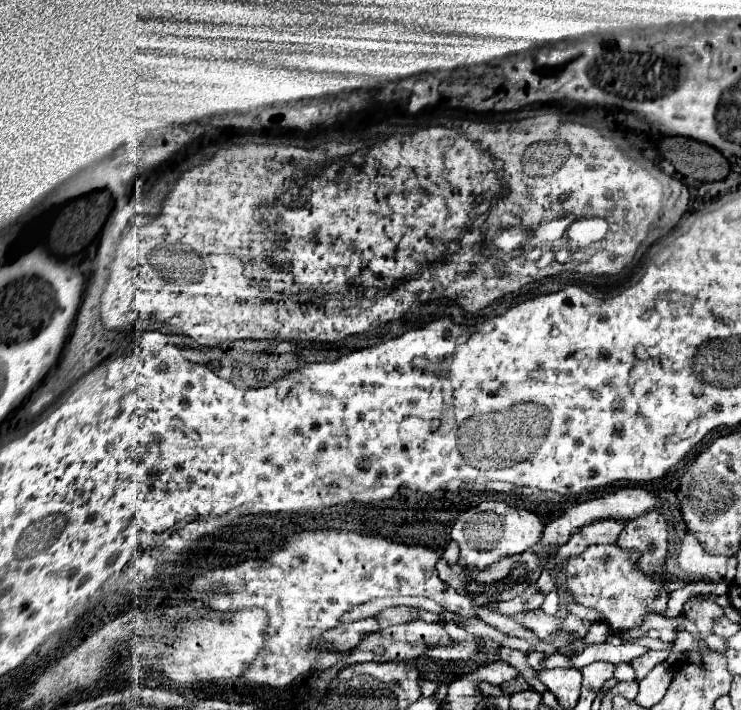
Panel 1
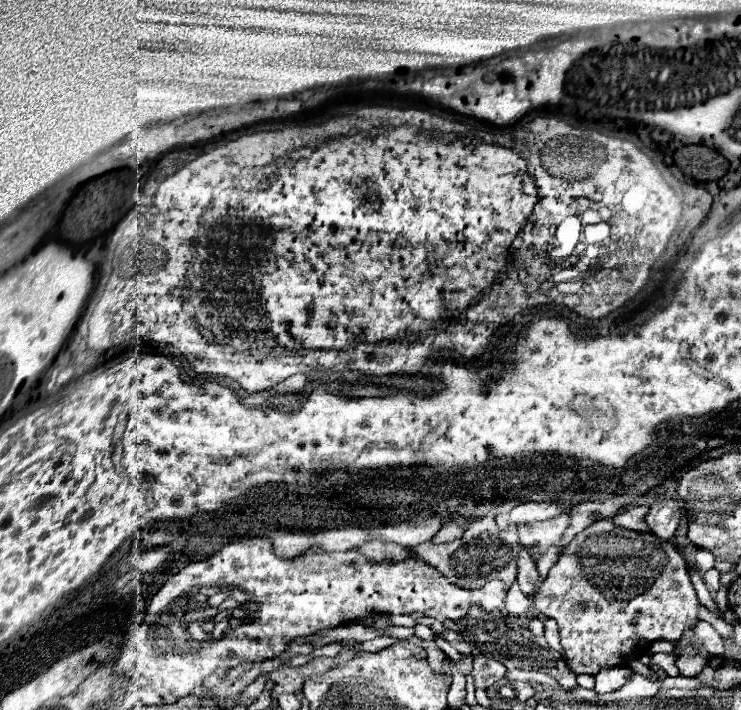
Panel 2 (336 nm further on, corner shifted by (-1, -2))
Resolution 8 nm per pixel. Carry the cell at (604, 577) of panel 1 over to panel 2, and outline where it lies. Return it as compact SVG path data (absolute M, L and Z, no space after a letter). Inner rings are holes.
M610 520L594 522L564 548L558 564L550 568L546 580L534 594L534 606L540 614L558 622L560 644L566 650L570 670L590 676L598 674L602 668L628 664L642 656L646 644L654 640L680 640L688 628L696 626L700 610L686 560L678 554L674 544L658 540L652 532L618 528Z

